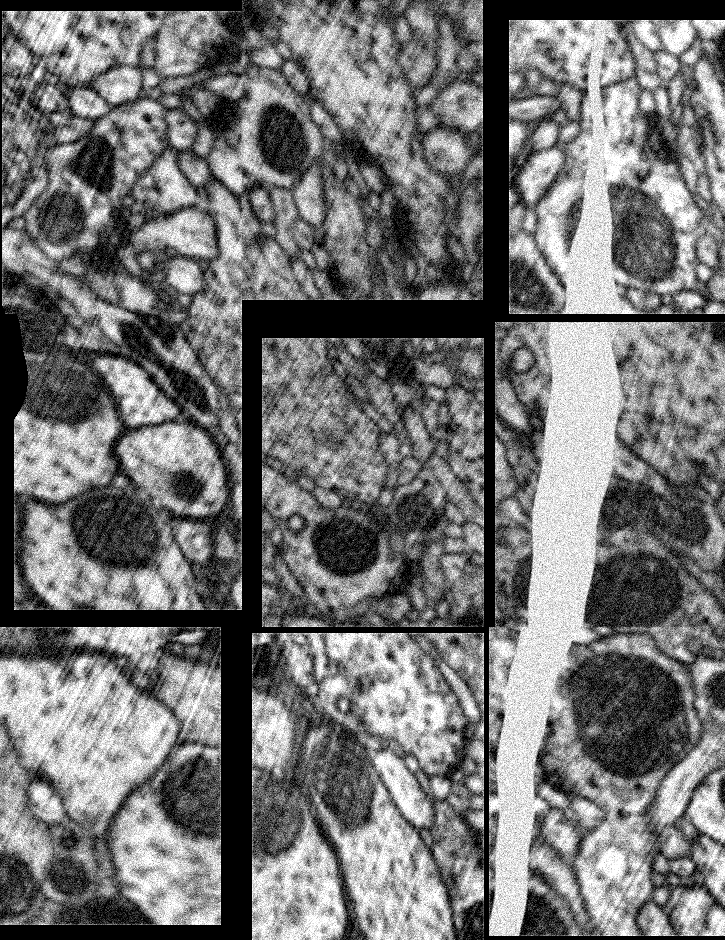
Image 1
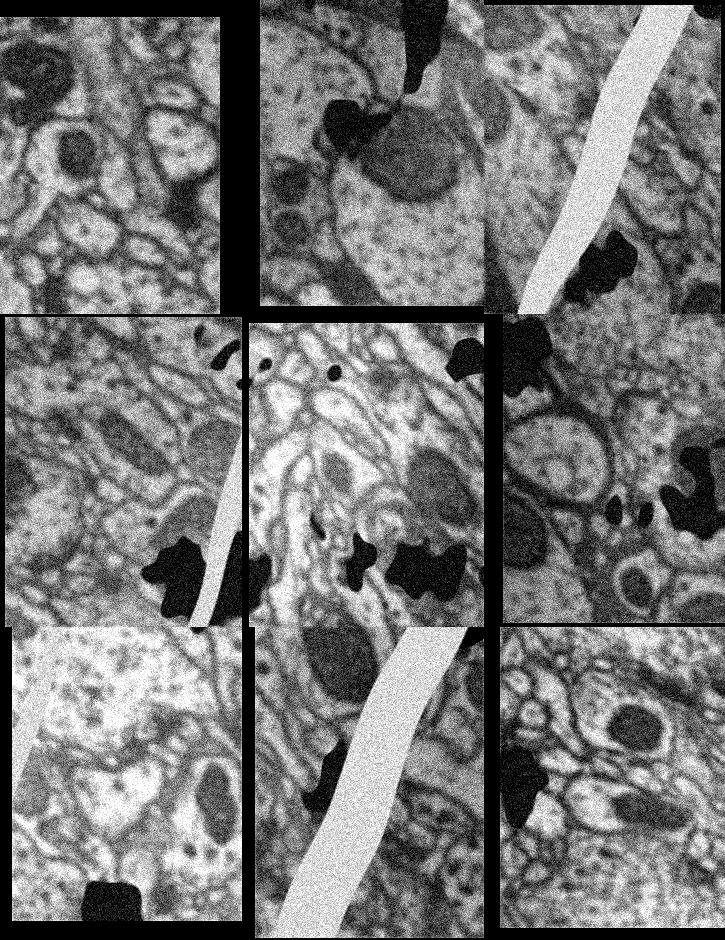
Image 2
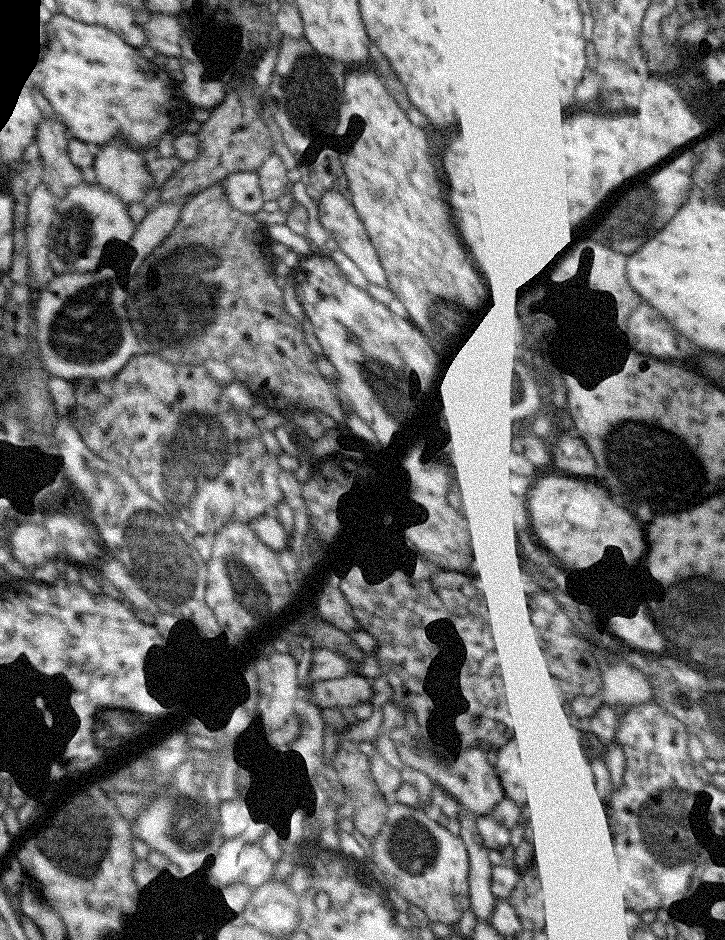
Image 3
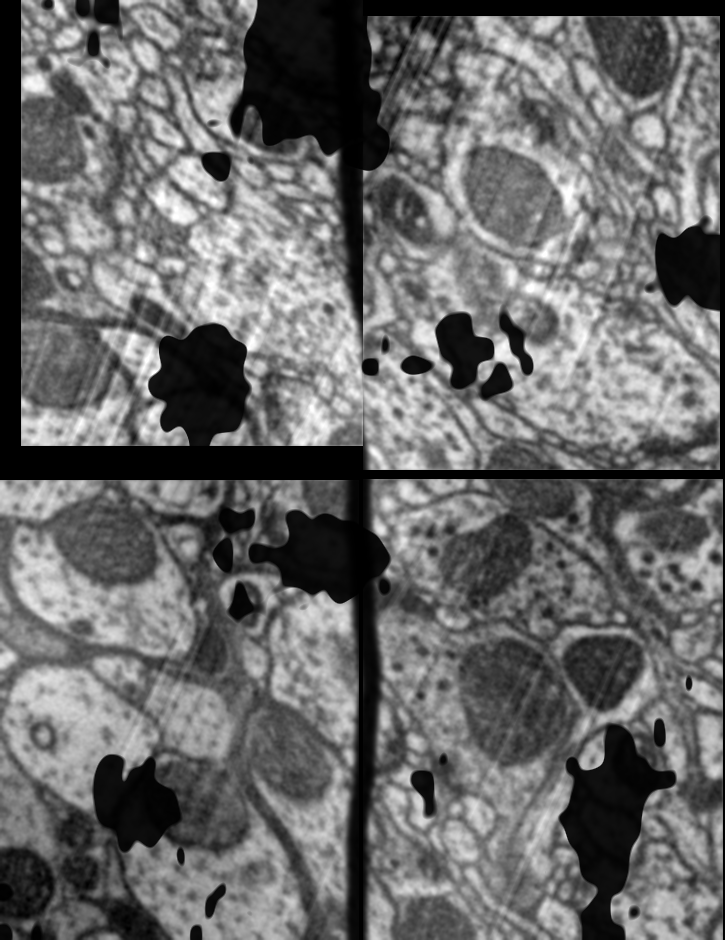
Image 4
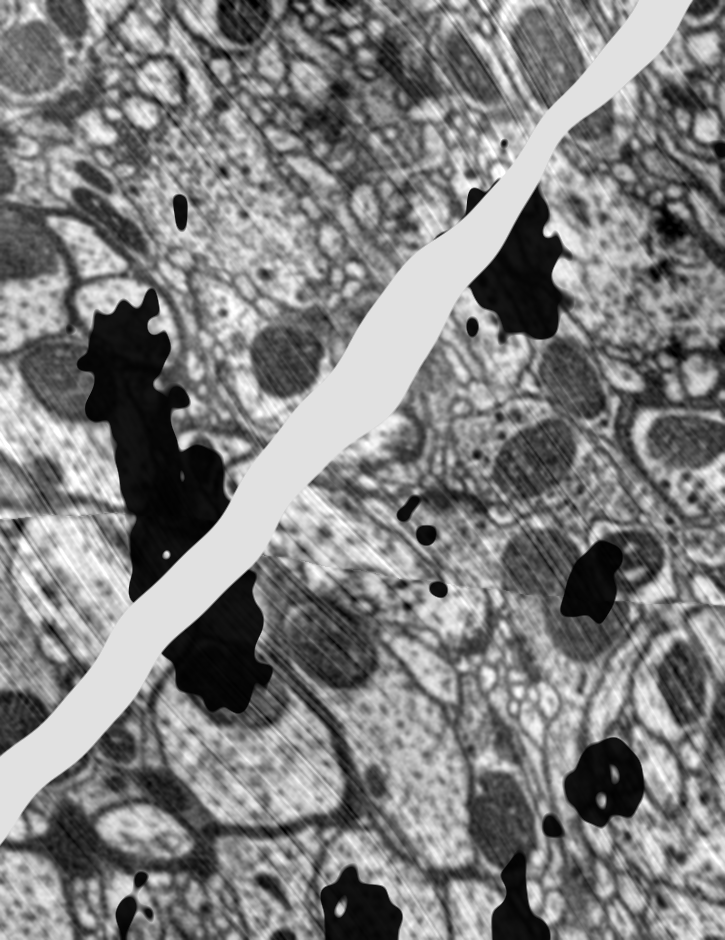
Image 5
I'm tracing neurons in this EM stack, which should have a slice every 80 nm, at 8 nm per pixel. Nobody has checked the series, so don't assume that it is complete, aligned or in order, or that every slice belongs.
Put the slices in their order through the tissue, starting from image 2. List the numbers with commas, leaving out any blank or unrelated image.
2, 3, 4, 5, 1

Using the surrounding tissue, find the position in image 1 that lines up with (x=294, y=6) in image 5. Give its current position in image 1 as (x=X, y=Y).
(x=327, y=145)

